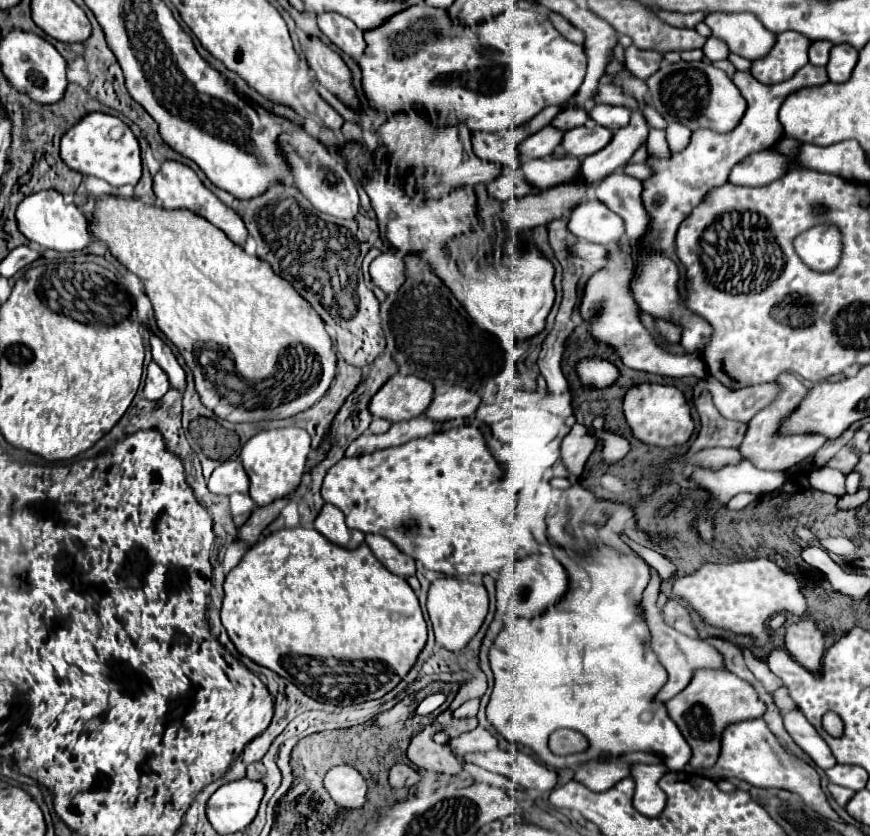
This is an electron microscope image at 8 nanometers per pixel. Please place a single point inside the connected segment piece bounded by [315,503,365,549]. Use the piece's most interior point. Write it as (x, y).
(331, 523)

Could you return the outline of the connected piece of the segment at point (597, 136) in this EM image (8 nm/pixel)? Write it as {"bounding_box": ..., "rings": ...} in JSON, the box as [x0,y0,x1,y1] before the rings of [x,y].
{"bounding_box":[561,125,613,157],"rings":[[[583,125],[565,133],[561,147],[573,157],[587,157],[601,151],[613,139],[613,131],[601,125]]]}

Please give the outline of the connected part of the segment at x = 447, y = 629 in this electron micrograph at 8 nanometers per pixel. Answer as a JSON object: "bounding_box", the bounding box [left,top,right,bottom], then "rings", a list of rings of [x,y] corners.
{"bounding_box":[427,577,487,651],"rings":[[[439,577],[431,583],[427,595],[427,613],[435,633],[435,641],[447,651],[461,651],[483,625],[487,607],[487,591],[481,583],[467,583],[455,577]]]}

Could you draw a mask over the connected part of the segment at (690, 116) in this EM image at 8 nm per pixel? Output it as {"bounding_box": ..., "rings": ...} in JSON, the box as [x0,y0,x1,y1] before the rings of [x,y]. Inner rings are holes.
{"bounding_box":[647,61,745,133],"rings":[[[663,61],[661,69],[647,79],[649,103],[663,115],[667,123],[683,123],[691,131],[709,127],[713,131],[725,133],[737,127],[741,115],[745,113],[745,99],[737,91],[735,83],[717,67],[703,61]]]}

